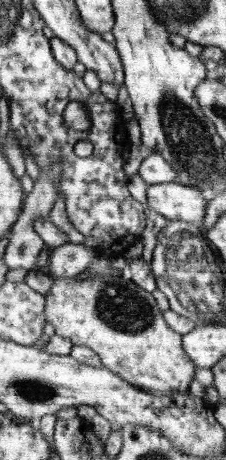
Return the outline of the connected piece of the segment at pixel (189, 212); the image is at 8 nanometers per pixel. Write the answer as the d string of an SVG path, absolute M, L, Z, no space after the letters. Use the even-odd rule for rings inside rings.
M179 182L147 184L149 207L168 221L203 221L207 213L208 192Z

